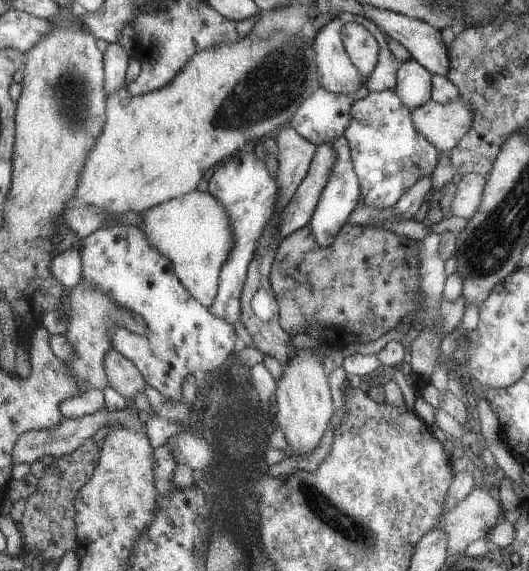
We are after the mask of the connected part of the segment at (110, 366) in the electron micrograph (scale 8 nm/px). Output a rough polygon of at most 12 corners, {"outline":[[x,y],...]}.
{"outline":[[117,350],[106,352],[109,387],[129,403],[145,390],[142,373]]}

